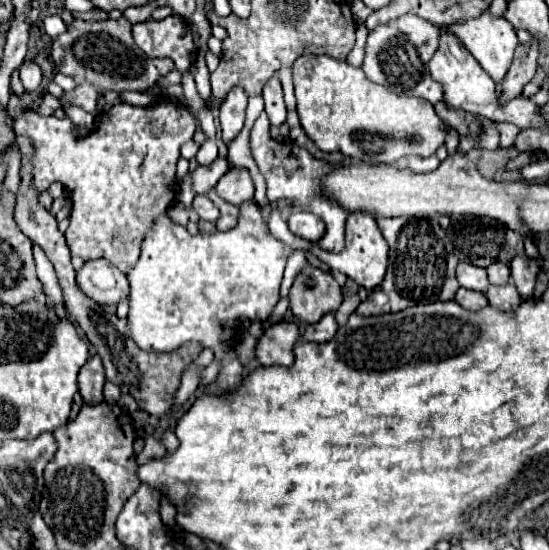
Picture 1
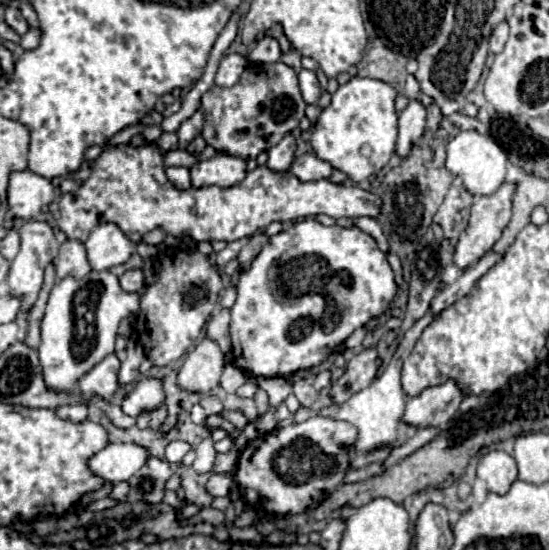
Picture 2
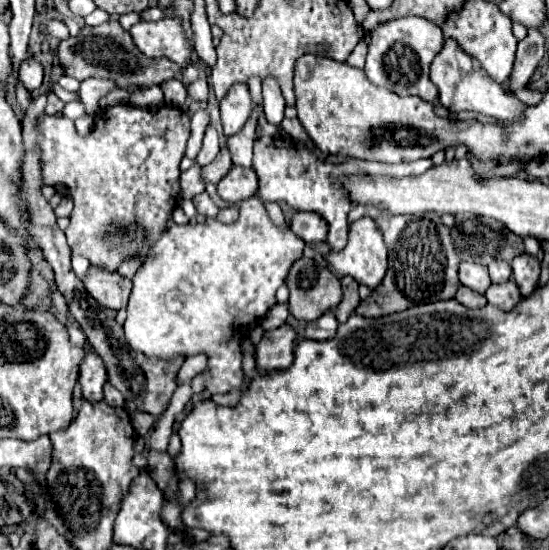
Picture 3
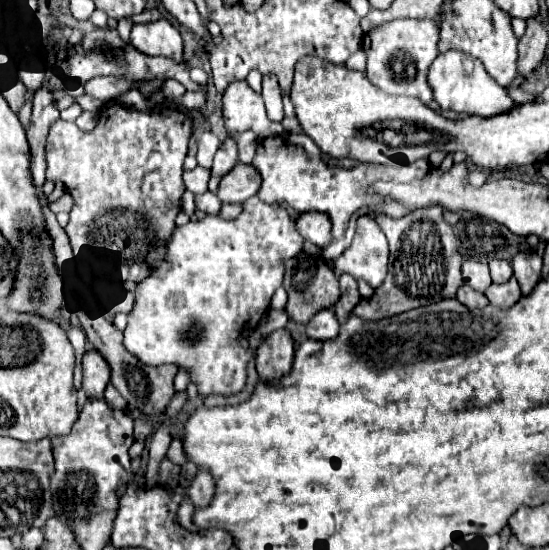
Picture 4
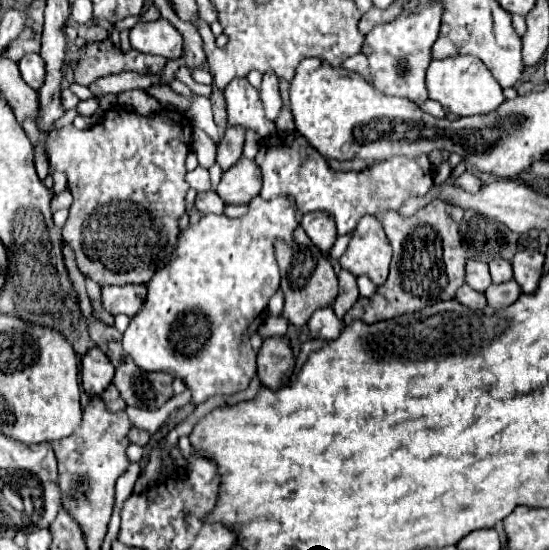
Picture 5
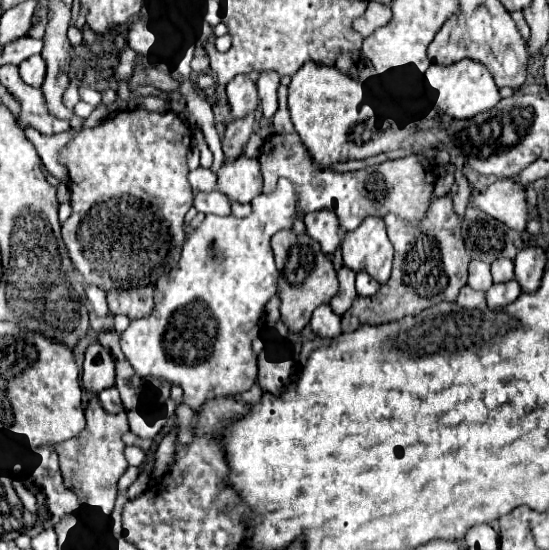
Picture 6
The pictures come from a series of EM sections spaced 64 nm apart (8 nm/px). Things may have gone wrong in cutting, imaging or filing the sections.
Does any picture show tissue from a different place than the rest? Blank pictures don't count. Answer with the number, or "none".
2

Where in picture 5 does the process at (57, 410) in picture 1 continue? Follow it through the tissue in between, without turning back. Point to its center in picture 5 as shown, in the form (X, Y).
(30, 387)

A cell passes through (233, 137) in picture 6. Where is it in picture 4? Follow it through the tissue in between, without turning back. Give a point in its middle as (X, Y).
(227, 155)

